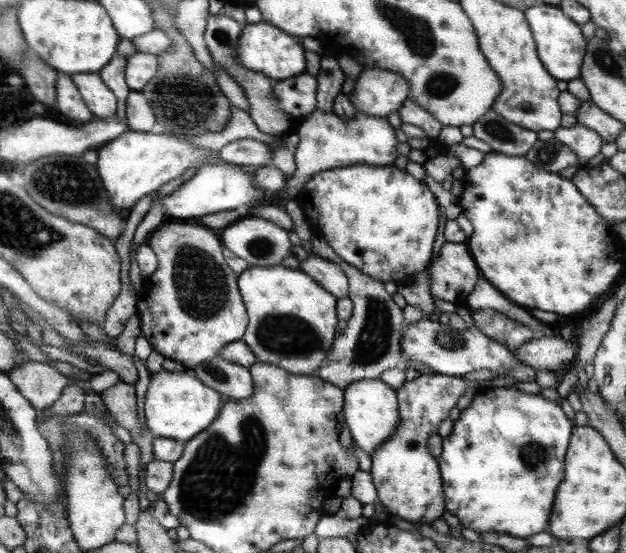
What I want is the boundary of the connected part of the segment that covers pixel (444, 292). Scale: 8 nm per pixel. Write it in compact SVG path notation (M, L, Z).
M447 241L441 247L439 256L435 259L435 262L431 263L431 275L433 280L431 295L453 304L464 304L464 301L466 301L468 295L472 293L476 285L479 273L480 271L467 244Z

